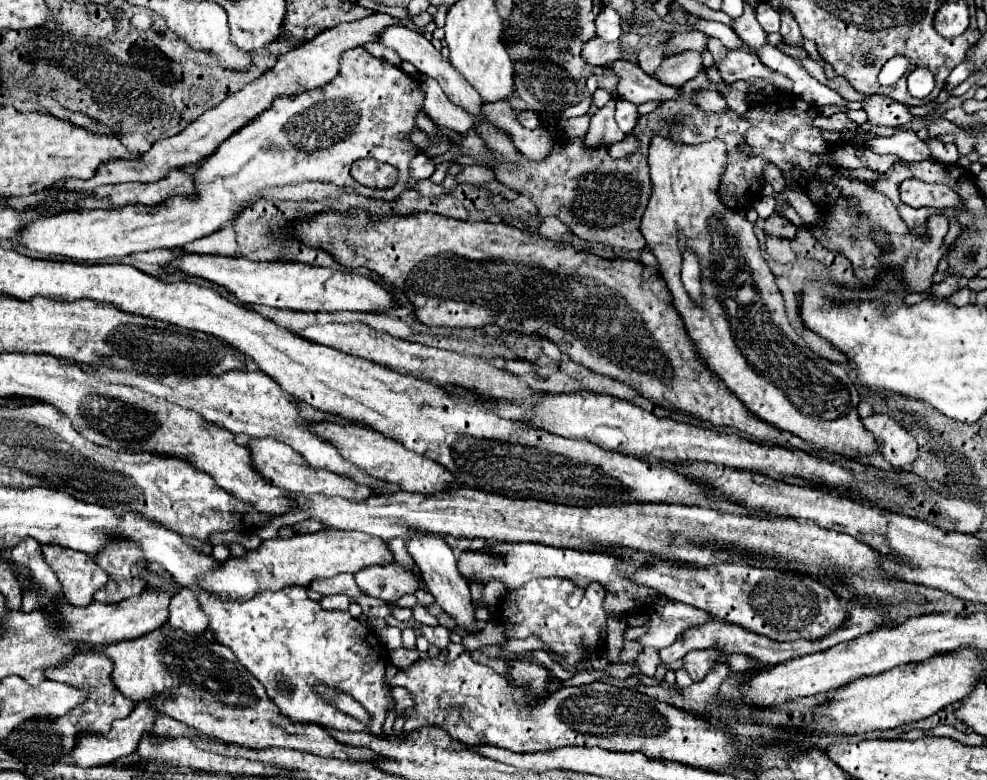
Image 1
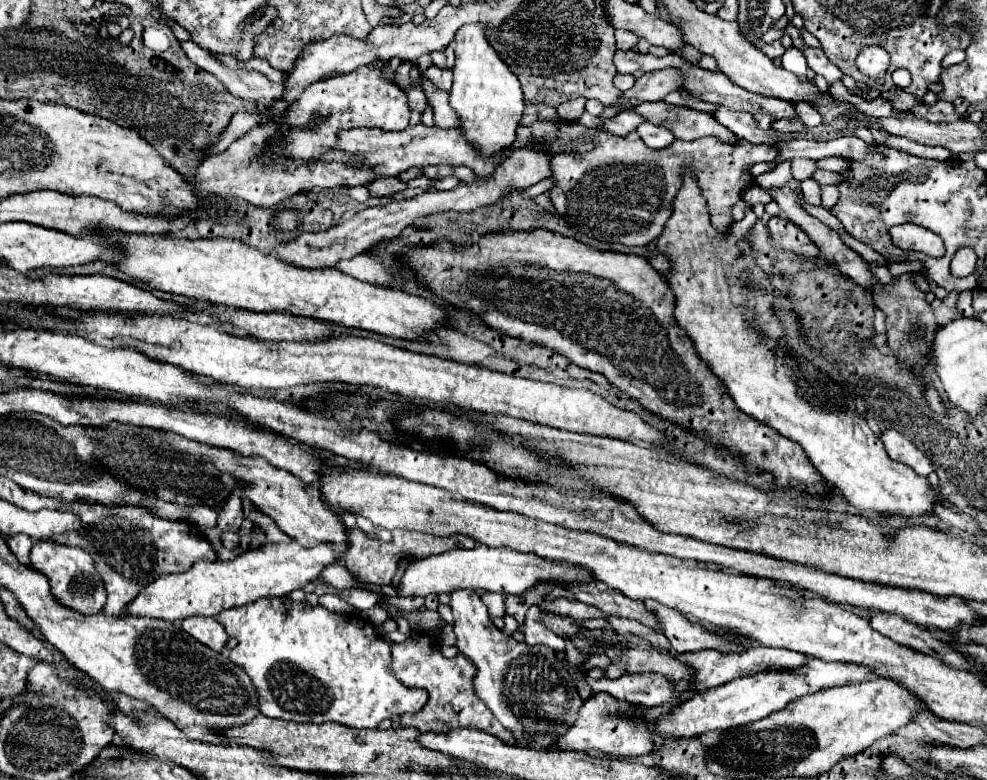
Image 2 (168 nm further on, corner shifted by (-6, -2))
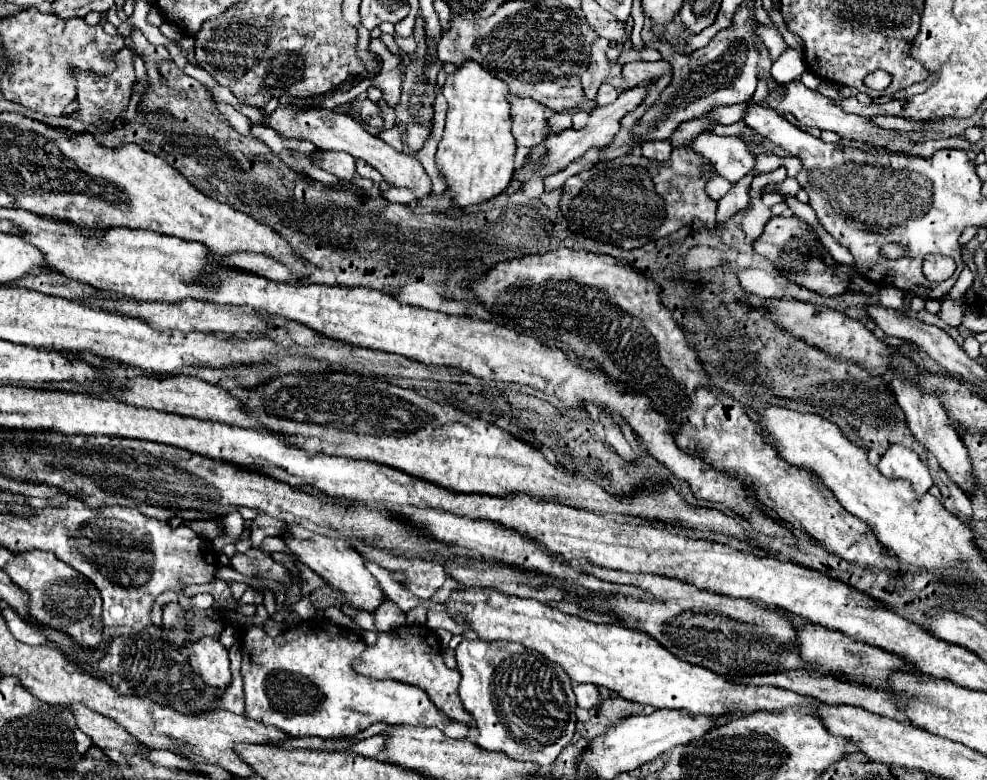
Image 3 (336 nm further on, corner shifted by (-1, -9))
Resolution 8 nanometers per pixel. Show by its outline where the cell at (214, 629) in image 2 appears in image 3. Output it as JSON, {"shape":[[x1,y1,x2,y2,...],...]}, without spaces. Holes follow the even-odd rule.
{"shape":[[204,636,196,644,186,644,192,670,206,682,206,686,226,688,230,684,228,650,214,638]]}

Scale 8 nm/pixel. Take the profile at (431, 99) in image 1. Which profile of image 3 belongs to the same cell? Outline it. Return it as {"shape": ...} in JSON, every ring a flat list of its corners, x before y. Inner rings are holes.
{"shape":[[408,122,404,126,406,132,406,144,412,152,418,152,424,146,424,138,428,136,428,126,418,126,414,122]]}

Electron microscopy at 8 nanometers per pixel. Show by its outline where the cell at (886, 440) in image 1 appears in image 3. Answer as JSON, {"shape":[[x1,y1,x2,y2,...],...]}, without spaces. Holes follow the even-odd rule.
{"shape":[[892,446,878,464,878,470,884,478,892,480,908,480,912,490,922,498,932,488,932,476,926,468,926,464,918,458,916,452,904,448,904,446]]}

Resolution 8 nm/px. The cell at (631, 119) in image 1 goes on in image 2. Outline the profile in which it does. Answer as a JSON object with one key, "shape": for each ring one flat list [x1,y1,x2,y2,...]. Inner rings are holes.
{"shape":[[647,121,641,123,635,131,637,131,637,135,639,135,649,147,653,147,653,149,663,149,663,147,667,147,667,145,673,143,673,135,671,135,667,129,655,127,655,125,647,123]]}

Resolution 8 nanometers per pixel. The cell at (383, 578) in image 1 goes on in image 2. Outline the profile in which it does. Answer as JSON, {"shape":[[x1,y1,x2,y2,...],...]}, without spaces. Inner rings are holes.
{"shape":[[477,545,475,549,453,549,441,555,403,561,403,575,397,585,399,597,427,597,431,593,451,593,455,589,483,589,497,591,505,595,523,595,537,583,545,581,593,581,593,577,579,567,569,563,553,563,551,559,543,559,535,553,521,553,509,547,487,547]]}

